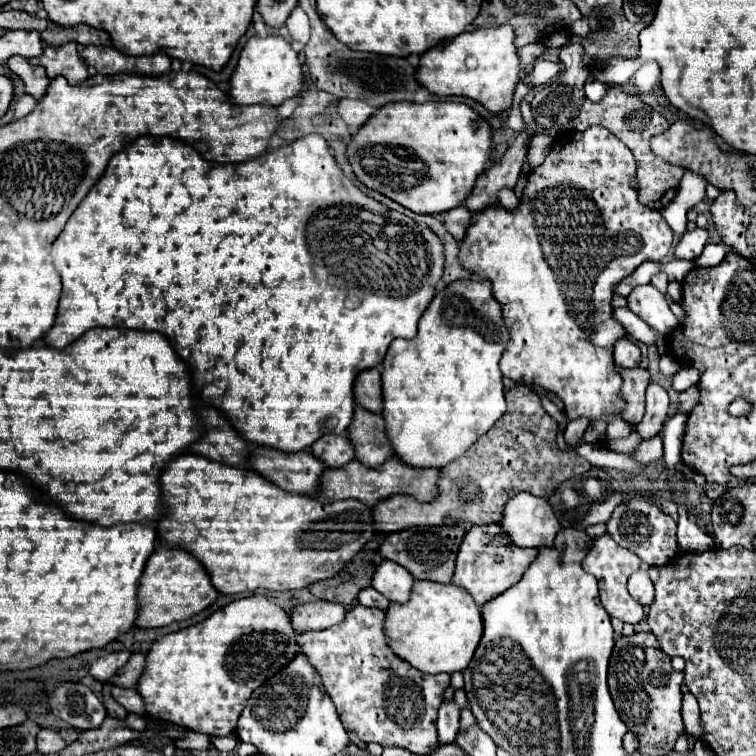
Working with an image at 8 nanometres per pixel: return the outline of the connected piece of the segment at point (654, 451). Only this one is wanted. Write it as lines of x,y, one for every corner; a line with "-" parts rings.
656,435
656,437
644,439
644,441
638,445
638,449
636,449
636,453
634,453
632,457
634,457
636,461
640,461
640,463
648,463
648,461
652,461
652,459
662,457
662,441
660,441
660,437

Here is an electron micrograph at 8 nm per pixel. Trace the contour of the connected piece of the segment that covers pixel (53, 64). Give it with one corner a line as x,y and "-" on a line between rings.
68,43
68,45
60,45
60,47
46,45
44,53
40,57
30,59
30,63
46,67
46,73
50,79
64,75
68,79
68,83
72,83
72,85
82,83
90,75
88,65
80,57
76,43

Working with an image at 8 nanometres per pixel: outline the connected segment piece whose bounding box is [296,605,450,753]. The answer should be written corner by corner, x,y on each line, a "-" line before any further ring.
354,605
342,623
322,631
300,633
296,641
302,647
302,653
308,655
308,661
312,663
312,667
322,677
322,685
326,693
330,695
330,699
334,701
346,731
356,733
358,739
364,743
374,741
374,743
380,743
382,747
396,745
412,753
432,751
432,747
440,745
436,743
436,713
444,701
444,691
450,687
450,675
422,673
414,669
410,663
406,663
404,659
400,659
386,643
384,621
386,621
384,611
368,609
364,605

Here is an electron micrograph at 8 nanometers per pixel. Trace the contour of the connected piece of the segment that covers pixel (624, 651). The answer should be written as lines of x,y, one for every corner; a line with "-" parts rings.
652,631
634,633
616,641
608,667
608,685
620,719
640,741
638,751
642,755
666,755
674,751
674,743
684,731
680,717
682,683
684,673
672,667
670,657
664,655

